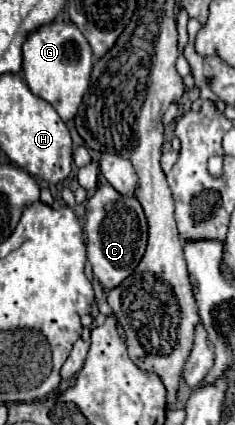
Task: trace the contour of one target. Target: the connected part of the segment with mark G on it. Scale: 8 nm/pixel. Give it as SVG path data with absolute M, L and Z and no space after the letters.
M54 21L28 35L24 43L24 79L34 95L48 101L64 121L76 117L76 109L90 85L92 49L80 29L72 23Z

